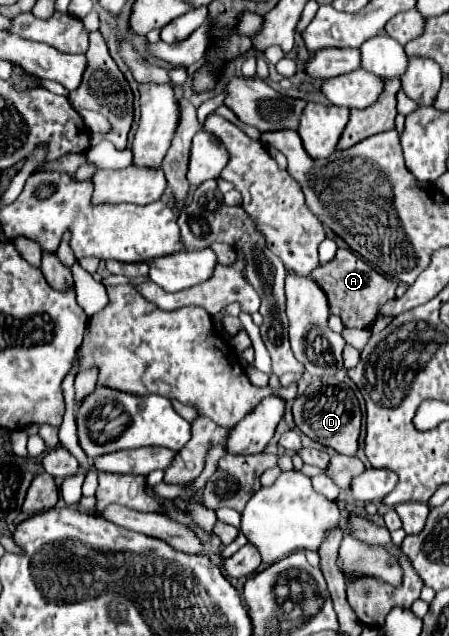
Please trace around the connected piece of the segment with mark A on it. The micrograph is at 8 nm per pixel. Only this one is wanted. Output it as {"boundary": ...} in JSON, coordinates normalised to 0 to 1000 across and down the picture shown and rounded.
{"boundary":[[[755,390],[751,403],[728,412],[706,418],[702,428],[693,428],[693,437],[702,437],[733,475],[737,475],[737,494],[751,494],[764,503],[768,516],[817,516],[831,509],[831,503],[840,500],[849,481],[866,472],[880,469],[880,456],[884,456],[884,443],[862,440],[853,431],[844,431],[835,421],[826,421],[813,409],[804,409],[800,403],[791,403],[777,390]]]}

